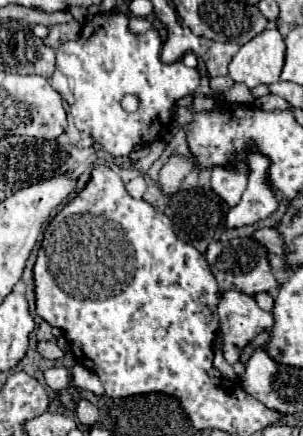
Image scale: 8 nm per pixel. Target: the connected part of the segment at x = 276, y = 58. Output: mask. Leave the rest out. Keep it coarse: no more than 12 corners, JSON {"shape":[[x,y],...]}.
{"shape":[[276,28],[236,52],[228,76],[248,88],[278,82],[286,46]]}

